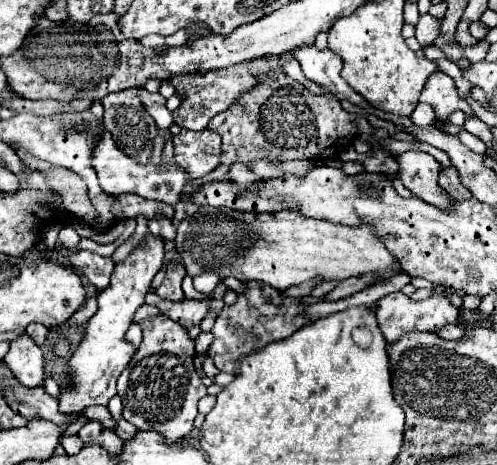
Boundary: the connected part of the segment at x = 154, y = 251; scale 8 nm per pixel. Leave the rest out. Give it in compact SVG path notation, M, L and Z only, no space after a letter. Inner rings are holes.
M147 235L129 253L129 257L115 267L109 287L97 295L99 311L85 325L85 337L65 369L65 375L71 379L71 385L61 389L59 395L59 411L71 415L71 419L75 419L79 413L83 413L83 409L91 405L107 405L109 399L115 395L115 383L135 353L135 347L125 339L125 333L133 323L135 311L145 303L145 295L151 289L151 281L163 265L163 253L163 241L159 237ZM79 373L85 373L83 381L79 379Z

